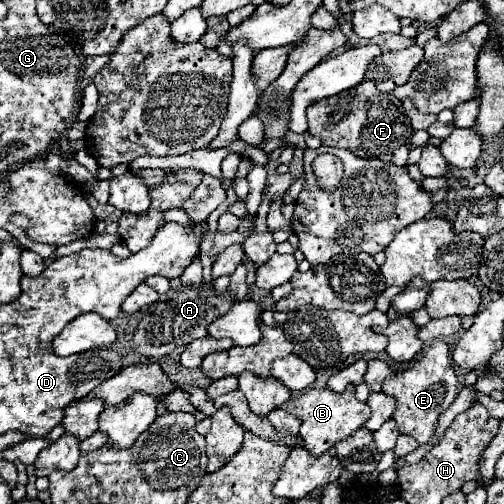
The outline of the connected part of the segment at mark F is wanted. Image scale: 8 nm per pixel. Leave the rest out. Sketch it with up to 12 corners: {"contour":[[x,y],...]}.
{"contour":[[368,80],[306,112],[324,146],[406,166],[404,106]]}

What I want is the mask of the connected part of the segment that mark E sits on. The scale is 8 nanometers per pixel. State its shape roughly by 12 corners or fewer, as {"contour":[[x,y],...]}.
{"contour":[[448,344],[384,380],[400,434],[420,444],[458,394]]}

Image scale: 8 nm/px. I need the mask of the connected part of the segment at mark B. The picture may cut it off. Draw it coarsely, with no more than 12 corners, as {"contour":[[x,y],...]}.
{"contour":[[310,388],[284,408],[302,420],[312,456],[328,452],[370,418],[368,404]]}

